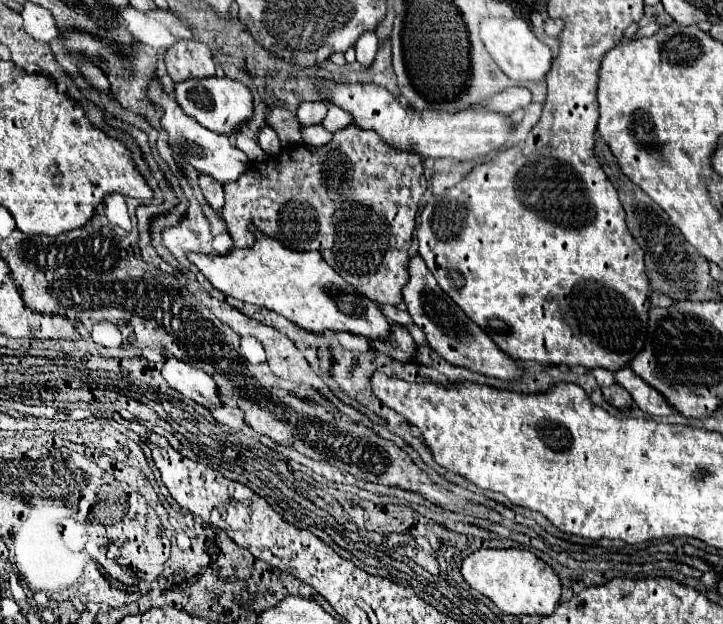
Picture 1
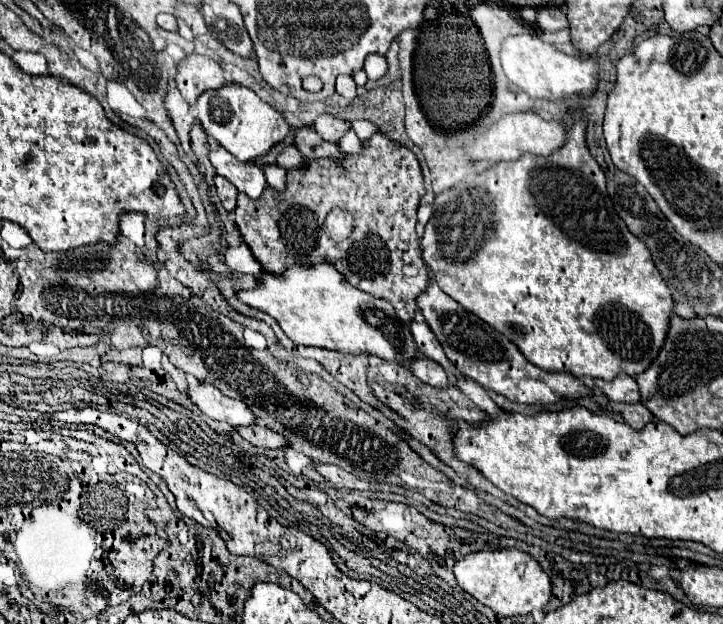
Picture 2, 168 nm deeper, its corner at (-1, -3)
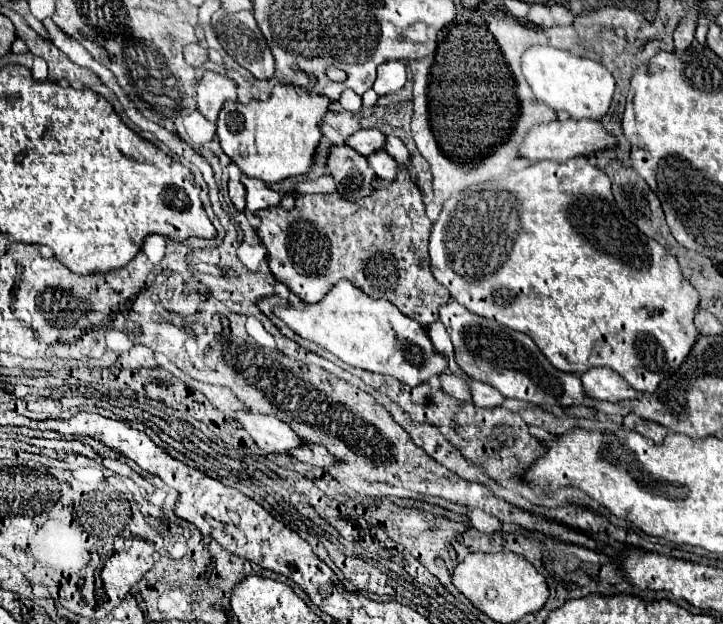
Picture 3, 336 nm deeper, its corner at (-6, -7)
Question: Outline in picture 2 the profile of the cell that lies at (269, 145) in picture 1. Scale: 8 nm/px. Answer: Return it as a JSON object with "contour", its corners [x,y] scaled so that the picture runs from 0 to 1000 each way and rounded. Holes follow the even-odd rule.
{"contour":[[[402,234],[402,244],[400,240],[391,240],[386,250],[383,250],[383,266],[394,269],[394,272],[402,272],[402,269],[416,269],[422,263],[422,253],[416,250],[416,244]]]}

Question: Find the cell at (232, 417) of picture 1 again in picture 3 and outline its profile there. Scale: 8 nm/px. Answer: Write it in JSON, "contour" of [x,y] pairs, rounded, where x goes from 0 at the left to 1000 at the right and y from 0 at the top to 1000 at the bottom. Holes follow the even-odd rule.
{"contour":[[[420,712],[418,718],[409,718],[401,724],[407,734],[412,734],[415,740],[423,740],[423,744],[432,744],[437,750],[445,750],[445,753],[454,753],[456,747],[462,747],[467,737],[445,715],[437,715],[437,712]]]}

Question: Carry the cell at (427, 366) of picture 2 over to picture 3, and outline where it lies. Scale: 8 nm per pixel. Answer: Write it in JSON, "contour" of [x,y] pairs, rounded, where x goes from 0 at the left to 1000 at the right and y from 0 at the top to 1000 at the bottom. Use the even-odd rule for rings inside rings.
{"contour":[[[614,596],[609,603],[609,612],[611,612],[611,622],[628,635],[631,641],[650,641],[653,644],[653,631],[650,631],[650,619],[647,612],[642,612],[642,606],[636,603],[628,603],[625,596]]]}

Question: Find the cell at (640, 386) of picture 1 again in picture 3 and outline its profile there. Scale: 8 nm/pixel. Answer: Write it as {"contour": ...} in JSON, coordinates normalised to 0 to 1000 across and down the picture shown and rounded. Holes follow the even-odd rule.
{"contour":[[[816,590],[802,603],[802,609],[808,631],[819,641],[835,641],[852,647],[858,641],[882,638],[882,628],[846,590]]]}

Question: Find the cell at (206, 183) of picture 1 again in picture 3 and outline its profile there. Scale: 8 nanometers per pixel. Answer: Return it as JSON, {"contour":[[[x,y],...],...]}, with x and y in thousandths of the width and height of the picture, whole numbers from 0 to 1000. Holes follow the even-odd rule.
{"contour":[[[318,292],[315,295],[315,311],[318,311],[318,321],[324,324],[324,330],[329,337],[337,337],[340,317],[337,317],[337,298],[335,298],[335,292]]]}

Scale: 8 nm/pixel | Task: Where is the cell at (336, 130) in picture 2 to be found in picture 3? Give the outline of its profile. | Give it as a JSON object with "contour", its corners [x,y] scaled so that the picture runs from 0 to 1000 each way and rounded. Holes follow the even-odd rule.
{"contour":[[[509,205],[509,208],[495,208],[492,215],[487,215],[479,224],[481,234],[487,234],[490,240],[495,240],[503,250],[512,250],[512,244],[523,244],[534,237],[534,218],[528,224],[528,212],[520,205]]]}

